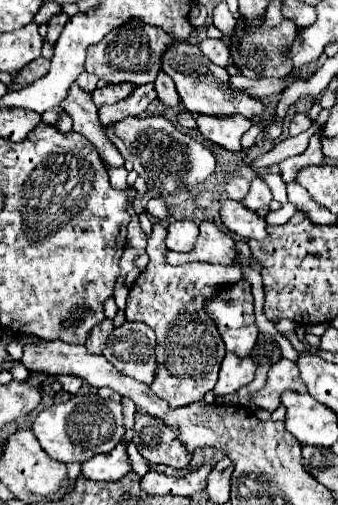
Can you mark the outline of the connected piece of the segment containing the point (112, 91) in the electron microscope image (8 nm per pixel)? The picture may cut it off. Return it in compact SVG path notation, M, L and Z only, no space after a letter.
M123 82L119 86L103 86L103 88L97 88L93 92L93 102L97 106L103 106L103 104L115 104L115 102L121 102L125 100L131 92L135 90L135 84L131 82Z

